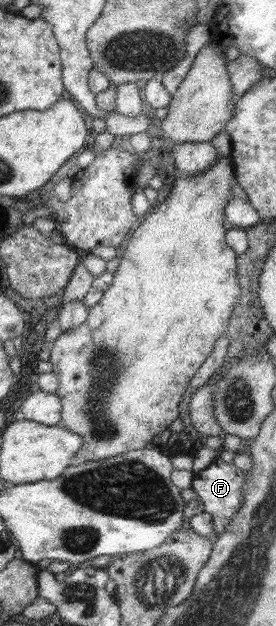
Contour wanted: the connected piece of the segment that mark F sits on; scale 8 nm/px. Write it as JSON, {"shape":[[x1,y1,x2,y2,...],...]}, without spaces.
{"shape":[[219,458,211,462,205,470,201,470,201,472,194,475,190,488,195,494,199,495,204,511,211,514,214,536,218,536,227,529,234,513,242,507,241,487,245,479,244,470,235,467,232,463,223,463]]}

